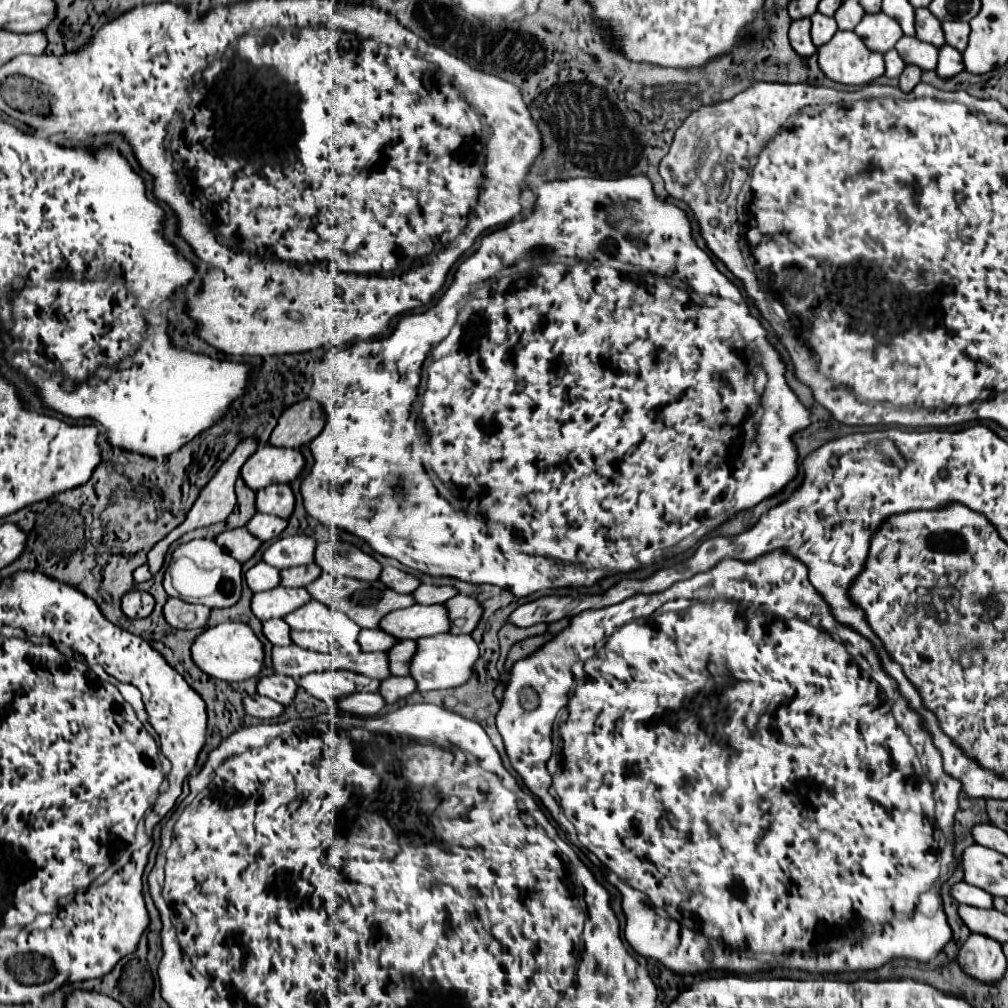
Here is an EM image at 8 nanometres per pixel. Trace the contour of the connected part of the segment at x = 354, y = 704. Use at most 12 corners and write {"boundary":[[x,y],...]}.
{"boundary":[[357,693],[335,707],[371,717],[385,707],[379,693]]}

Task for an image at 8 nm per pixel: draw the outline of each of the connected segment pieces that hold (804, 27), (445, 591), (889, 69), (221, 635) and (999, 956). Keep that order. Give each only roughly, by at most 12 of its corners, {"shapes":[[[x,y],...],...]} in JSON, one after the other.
{"shapes":[[[811,19],[793,21],[789,29],[793,49],[811,57]],[[419,585],[413,597],[421,605],[445,603],[457,589],[451,585]],[[895,49],[885,53],[885,75],[899,77],[905,69]],[[219,623],[195,639],[203,673],[257,677],[263,643],[247,623]],[[971,935],[957,961],[967,975],[997,983],[1007,971],[1001,943]]]}

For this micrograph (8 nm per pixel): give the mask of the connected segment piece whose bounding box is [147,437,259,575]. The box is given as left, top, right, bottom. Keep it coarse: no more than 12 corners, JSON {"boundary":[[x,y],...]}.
{"boundary":[[245,437],[199,493],[187,519],[149,551],[155,575],[183,533],[225,521],[235,481],[259,441]]}

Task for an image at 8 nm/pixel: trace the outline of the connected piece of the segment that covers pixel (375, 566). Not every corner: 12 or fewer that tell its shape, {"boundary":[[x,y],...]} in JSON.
{"boundary":[[341,541],[319,543],[315,561],[339,577],[375,581],[381,565]]}

